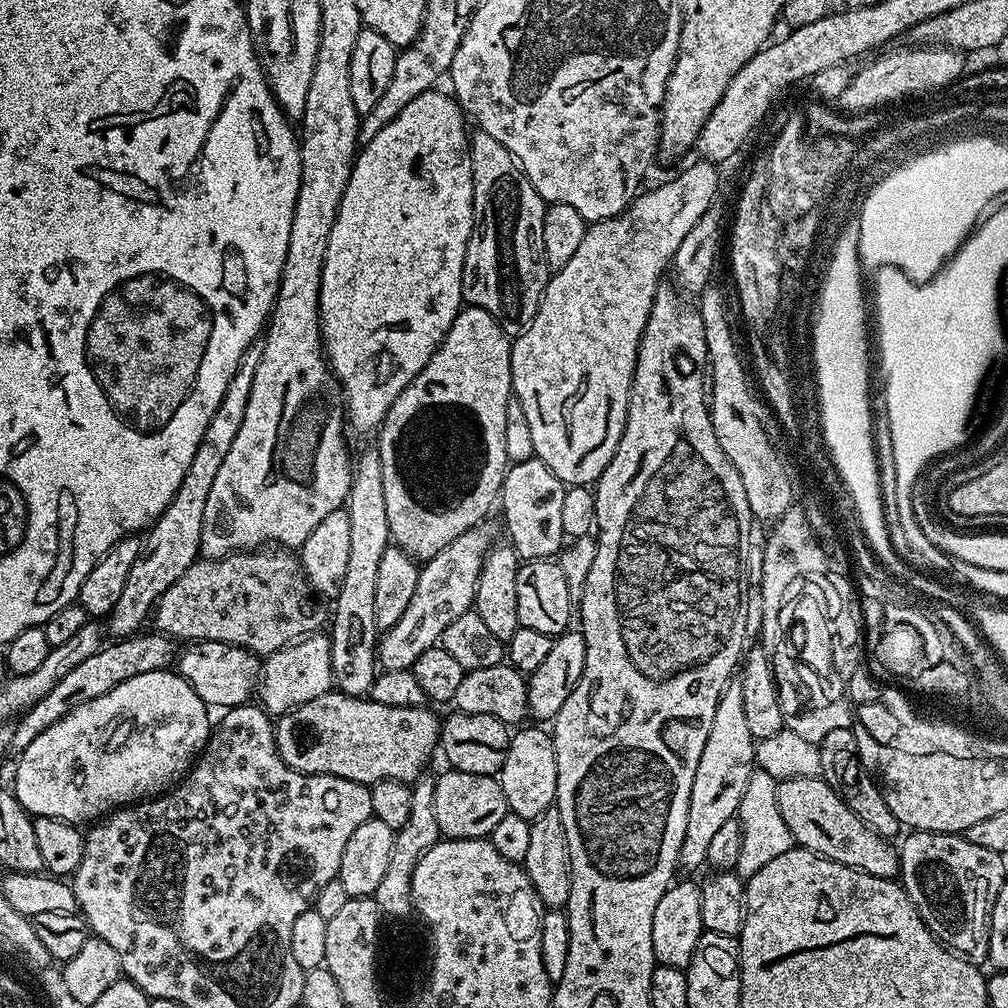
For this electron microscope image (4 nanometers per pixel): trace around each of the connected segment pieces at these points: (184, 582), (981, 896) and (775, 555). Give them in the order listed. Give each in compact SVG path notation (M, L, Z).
M274 548L272 552L264 551L268 550L248 550L221 557L205 557L189 564L187 570L157 601L152 620L156 624L155 629L174 640L182 638L184 642L222 641L231 646L242 647L257 656L267 656L315 633L324 620L324 610L312 604L312 588L299 559L293 553L278 548Z
M912 830L907 835L904 845L899 845L898 848L900 858L898 880L903 884L910 902L914 902L922 922L945 949L973 962L987 961L988 896L992 896L992 884L996 884L996 864L988 860L988 849L968 842L963 834Z
M792 508L786 511L782 517L773 525L773 532L769 536L762 552L762 562L760 564L760 596L762 598L762 634L766 641L772 641L776 632L780 628L780 614L785 611L789 597L789 590L792 584L805 576L811 578L813 575L827 571L827 558L822 552L822 548L816 541L814 534L801 509Z

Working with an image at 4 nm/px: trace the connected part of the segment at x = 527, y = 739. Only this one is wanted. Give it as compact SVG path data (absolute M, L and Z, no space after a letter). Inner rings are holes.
M524 728L517 736L515 733L509 739L506 762L499 770L498 779L510 811L518 814L523 820L531 822L547 808L553 807L556 803L556 787L558 786L558 762L554 754L551 735L540 728Z

